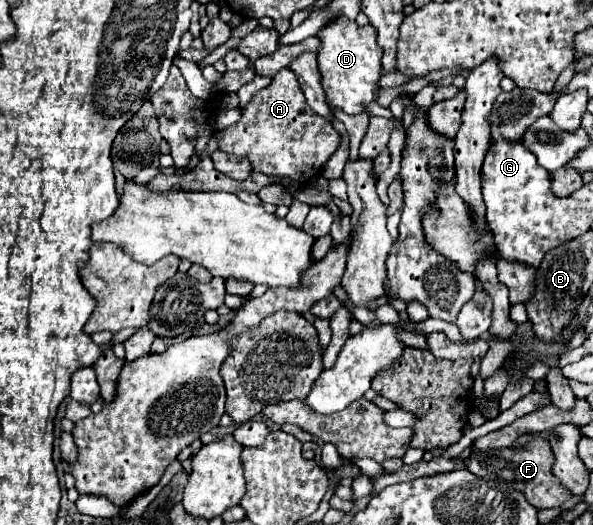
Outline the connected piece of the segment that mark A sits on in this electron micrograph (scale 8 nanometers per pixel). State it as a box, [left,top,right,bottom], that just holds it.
[212,67,342,185]

